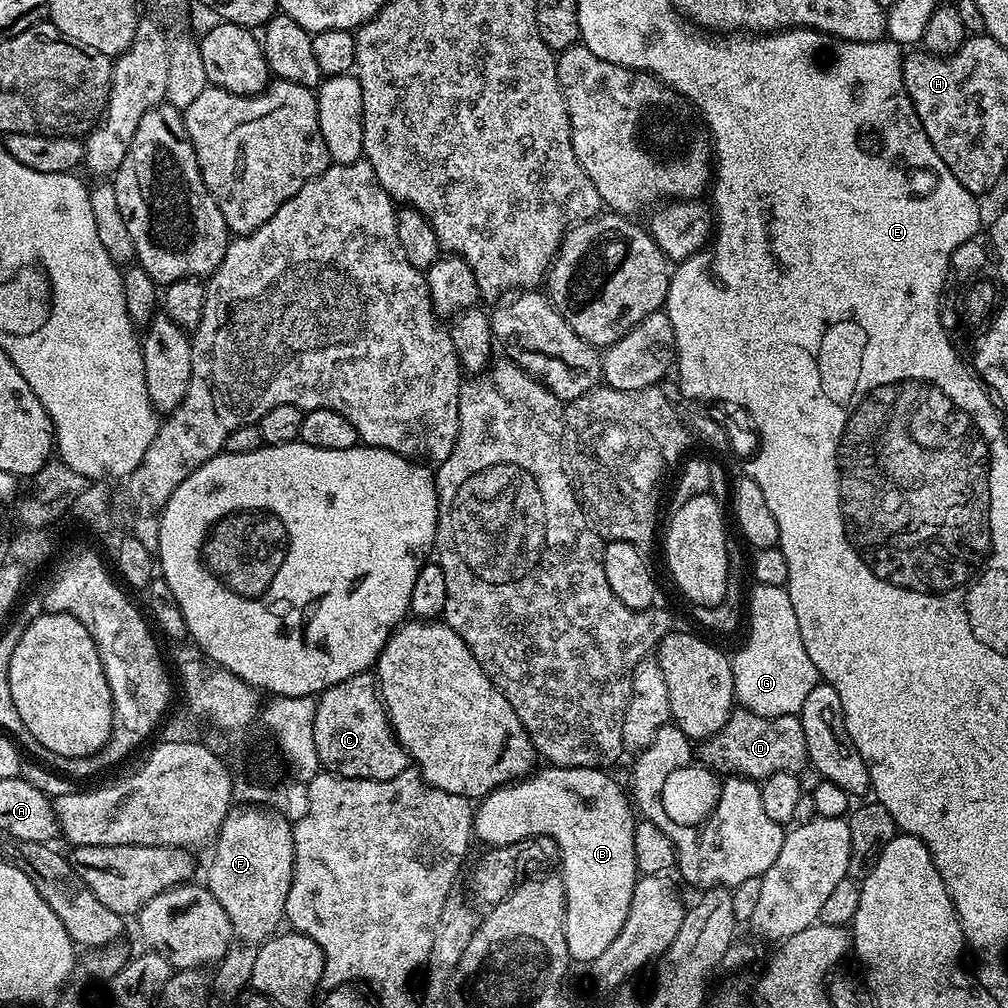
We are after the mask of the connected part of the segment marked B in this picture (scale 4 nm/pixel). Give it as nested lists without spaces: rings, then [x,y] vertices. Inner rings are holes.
[[[544,766],[539,770],[533,771],[531,774],[511,783],[505,784],[502,788],[495,788],[493,792],[488,793],[475,805],[474,815],[472,817],[473,829],[492,828],[495,824],[512,824],[508,828],[508,832],[513,841],[524,842],[529,838],[538,836],[550,836],[556,842],[558,849],[558,864],[564,867],[562,871],[562,879],[564,881],[564,929],[566,930],[566,946],[568,947],[568,955],[573,961],[586,960],[593,962],[610,942],[614,941],[620,931],[624,921],[626,920],[627,911],[630,910],[631,895],[634,892],[635,884],[638,879],[638,869],[636,866],[636,855],[634,854],[634,830],[636,829],[638,820],[634,815],[634,804],[630,799],[629,793],[620,789],[620,784],[614,777],[608,776],[607,771],[599,768],[557,768],[555,766]]]

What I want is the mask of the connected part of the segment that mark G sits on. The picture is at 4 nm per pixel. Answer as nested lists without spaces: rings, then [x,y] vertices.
[[[756,584],[752,592],[752,621],[748,624],[748,641],[737,656],[731,657],[735,699],[747,711],[759,716],[795,716],[806,702],[810,690],[818,683],[818,673],[806,646],[802,646],[802,633],[798,630],[798,618],[794,618],[794,606],[790,602],[787,587],[762,586]]]

